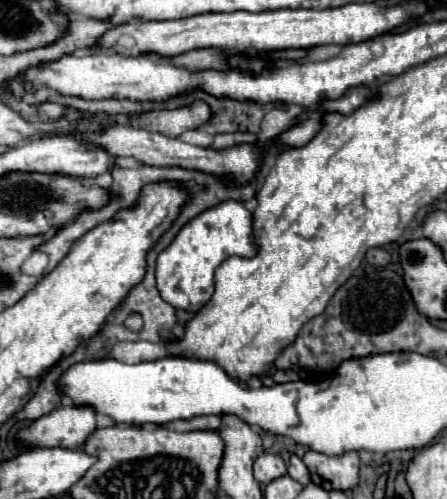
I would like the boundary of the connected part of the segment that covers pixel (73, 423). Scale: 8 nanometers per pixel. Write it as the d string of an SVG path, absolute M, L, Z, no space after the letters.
M60 406L16 432L16 440L26 448L64 446L80 448L96 430L96 412L92 408Z

